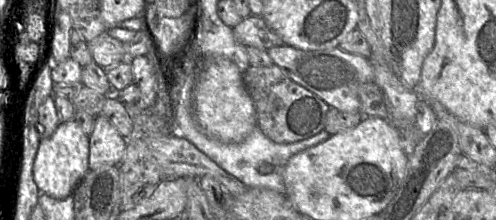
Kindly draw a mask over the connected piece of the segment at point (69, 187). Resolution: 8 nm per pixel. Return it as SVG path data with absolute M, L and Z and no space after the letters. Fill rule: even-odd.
M74 121L61 122L49 138L42 138L33 164L33 177L41 192L56 199L73 194L89 170L89 136Z

